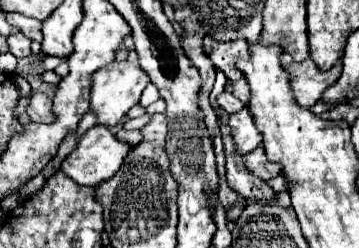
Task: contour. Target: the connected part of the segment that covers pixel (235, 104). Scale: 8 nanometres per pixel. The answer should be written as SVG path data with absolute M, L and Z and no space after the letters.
M222 92L218 96L218 104L220 104L222 110L228 110L228 114L234 114L234 112L238 112L238 110L244 108L244 104L234 94L230 94L230 92Z

